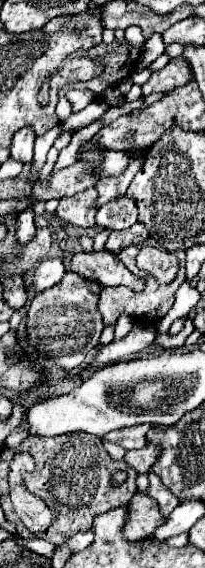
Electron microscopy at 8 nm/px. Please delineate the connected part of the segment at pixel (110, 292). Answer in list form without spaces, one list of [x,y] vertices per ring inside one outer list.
[[[143,243],[130,246],[126,252],[119,252],[117,256],[121,258],[121,262],[123,262],[133,274],[145,280],[145,290],[143,290],[143,292],[135,292],[135,290],[129,290],[129,288],[103,288],[103,290],[101,290],[101,298],[99,298],[99,310],[101,310],[101,314],[103,314],[103,322],[105,322],[105,324],[115,324],[115,320],[117,320],[117,316],[119,316],[121,312],[125,312],[125,314],[129,314],[129,316],[133,316],[133,318],[145,318],[145,320],[149,320],[149,322],[159,320],[163,314],[169,312],[169,308],[171,308],[173,302],[175,302],[175,292],[177,292],[177,288],[186,280],[185,251],[177,250],[173,252],[179,259],[179,270],[175,280],[173,280],[171,284],[159,284],[151,274],[147,276],[145,272],[141,272],[141,270],[137,268],[136,256],[142,246]]]

